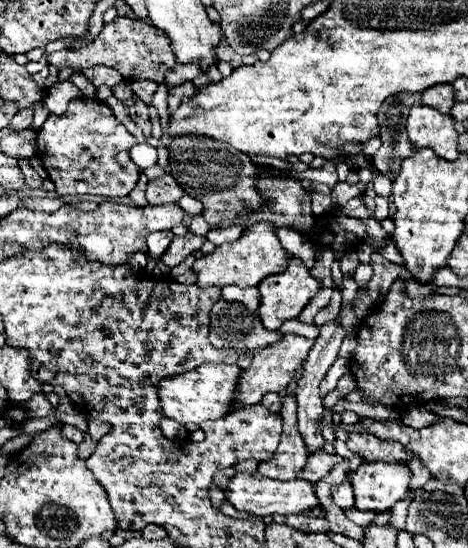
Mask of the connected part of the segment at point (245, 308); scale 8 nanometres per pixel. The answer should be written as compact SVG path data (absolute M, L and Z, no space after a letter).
M221 287L221 299L211 309L211 333L209 341L215 349L235 349L235 351L255 351L277 343L283 335L279 331L269 331L263 327L261 317L257 313L261 303L261 295L257 287Z

